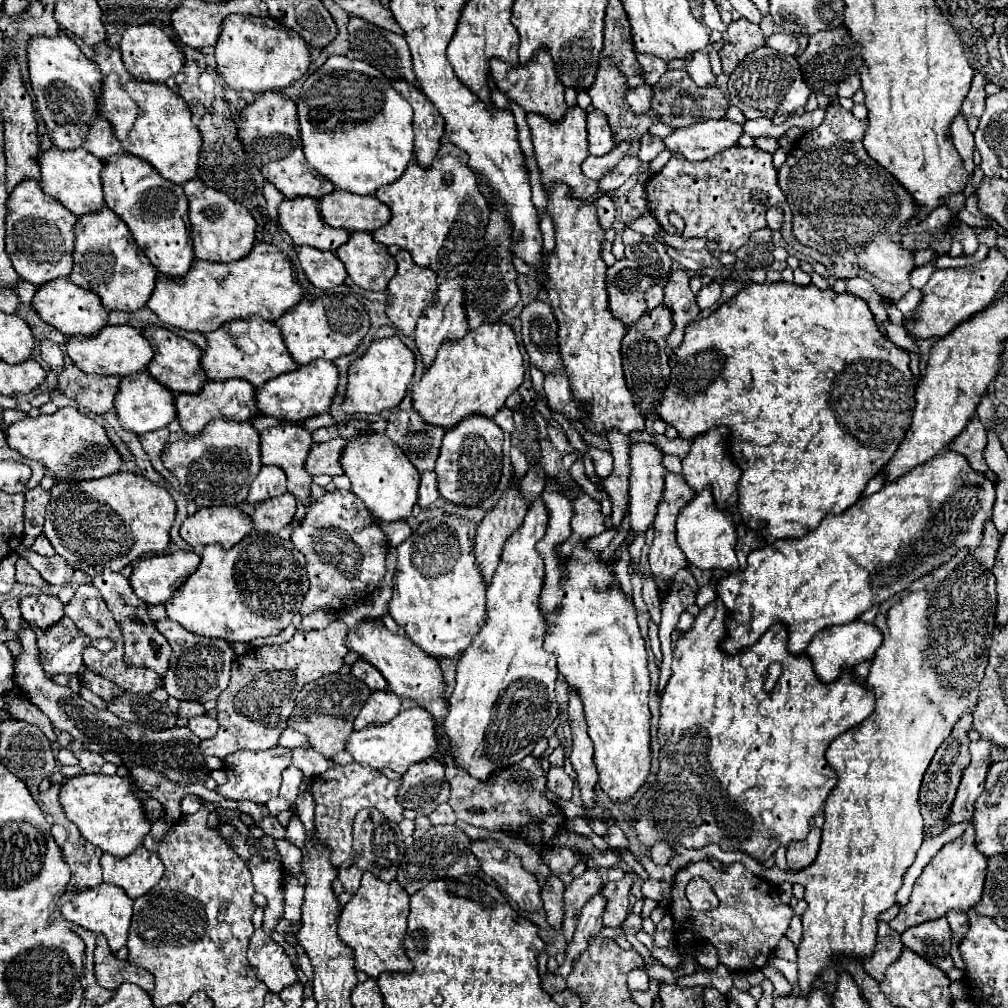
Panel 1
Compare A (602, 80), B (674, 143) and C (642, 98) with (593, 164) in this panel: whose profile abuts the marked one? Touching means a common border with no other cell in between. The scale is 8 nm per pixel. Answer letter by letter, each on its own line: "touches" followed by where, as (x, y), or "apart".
A: touches (623, 142)
B: apart
C: apart

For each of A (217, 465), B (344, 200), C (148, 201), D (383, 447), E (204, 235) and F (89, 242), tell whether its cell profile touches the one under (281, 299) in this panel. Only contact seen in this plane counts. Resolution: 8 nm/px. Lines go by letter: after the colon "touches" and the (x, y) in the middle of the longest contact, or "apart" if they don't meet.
A: apart
B: apart
C: touches (180, 275)
D: apart
E: touches (226, 262)
F: touches (152, 289)

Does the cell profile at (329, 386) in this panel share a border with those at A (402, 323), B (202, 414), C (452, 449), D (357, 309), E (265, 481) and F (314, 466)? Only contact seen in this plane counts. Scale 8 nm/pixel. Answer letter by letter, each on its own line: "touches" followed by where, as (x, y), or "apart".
A: apart
B: touches (255, 402)
C: apart
D: touches (315, 359)
E: apart
F: apart

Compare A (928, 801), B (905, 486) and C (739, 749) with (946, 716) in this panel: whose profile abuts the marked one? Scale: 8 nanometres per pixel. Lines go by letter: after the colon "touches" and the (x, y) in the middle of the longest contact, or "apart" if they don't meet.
A: touches (927, 768)
B: touches (917, 578)
C: touches (839, 735)

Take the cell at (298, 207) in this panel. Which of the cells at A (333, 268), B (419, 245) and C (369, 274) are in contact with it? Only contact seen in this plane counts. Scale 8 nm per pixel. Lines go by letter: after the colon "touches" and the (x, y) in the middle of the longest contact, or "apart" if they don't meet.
A: touches (316, 248)
B: apart
C: touches (344, 243)

